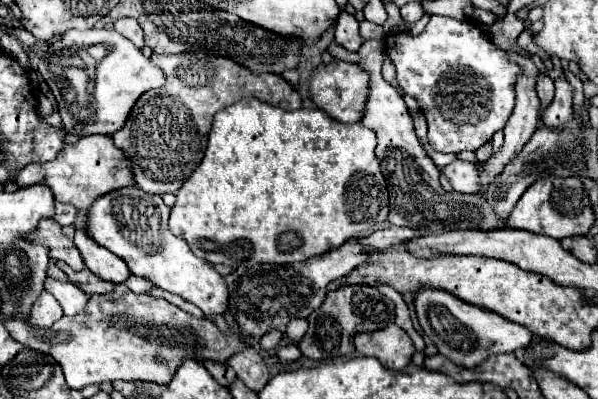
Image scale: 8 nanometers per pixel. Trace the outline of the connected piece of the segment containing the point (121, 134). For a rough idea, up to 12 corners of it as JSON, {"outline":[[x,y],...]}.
{"outline":[[151,55],[165,85],[111,135],[135,185],[177,193],[213,115],[255,97],[299,109],[273,73],[225,57]]}

